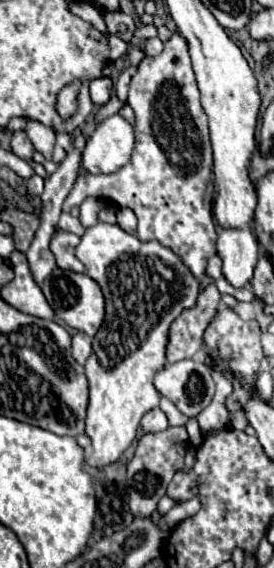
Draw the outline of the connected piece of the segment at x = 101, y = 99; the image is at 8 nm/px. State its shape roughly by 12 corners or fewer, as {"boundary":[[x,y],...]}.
{"boundary":[[97,78],[89,84],[91,100],[105,106],[113,94],[111,78]]}

